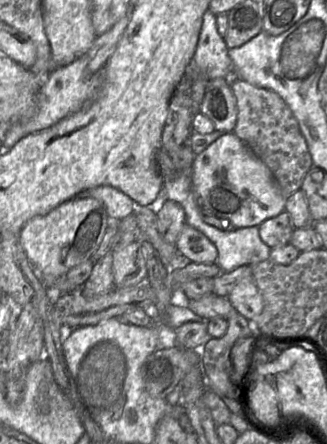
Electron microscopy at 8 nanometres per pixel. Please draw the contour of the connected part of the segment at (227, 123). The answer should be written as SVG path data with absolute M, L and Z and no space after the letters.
M226 78L207 82L200 113L212 121L215 131L233 132L238 113L237 100Z

